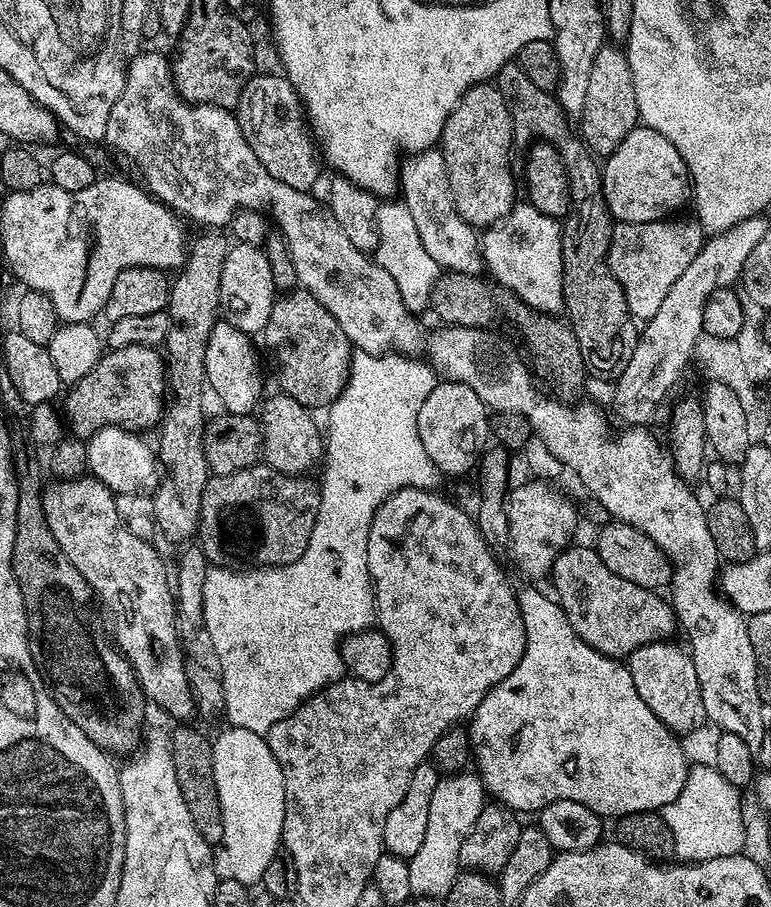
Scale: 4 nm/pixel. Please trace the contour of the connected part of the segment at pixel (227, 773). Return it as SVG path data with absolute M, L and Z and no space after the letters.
M231 726L225 729L214 736L212 753L214 782L218 782L218 802L222 806L222 849L228 859L227 875L243 884L256 886L282 848L286 782L282 778L282 766L278 766L278 758L274 758L264 736Z

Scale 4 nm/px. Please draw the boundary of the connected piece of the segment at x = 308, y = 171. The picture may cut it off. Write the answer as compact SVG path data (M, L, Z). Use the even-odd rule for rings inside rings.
M254 74L251 79L245 81L243 93L237 104L235 117L239 122L239 129L246 138L250 150L257 155L259 162L278 181L286 186L291 186L302 191L311 191L320 174L320 158L315 139L309 129L306 129L306 122L303 115L303 105L297 97L287 77L277 74Z

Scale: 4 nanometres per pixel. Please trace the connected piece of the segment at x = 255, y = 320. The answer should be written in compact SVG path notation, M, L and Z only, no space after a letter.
M233 243L221 268L219 307L226 320L240 331L249 334L263 333L269 321L271 308L275 306L277 299L274 274L270 274L270 262L263 247Z

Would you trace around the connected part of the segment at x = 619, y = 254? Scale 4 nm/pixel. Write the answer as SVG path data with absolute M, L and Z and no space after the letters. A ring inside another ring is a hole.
M676 218L641 224L617 223L612 230L612 243L608 245L608 268L622 286L628 311L640 322L654 318L671 286L706 241L706 233L699 220L672 219Z

